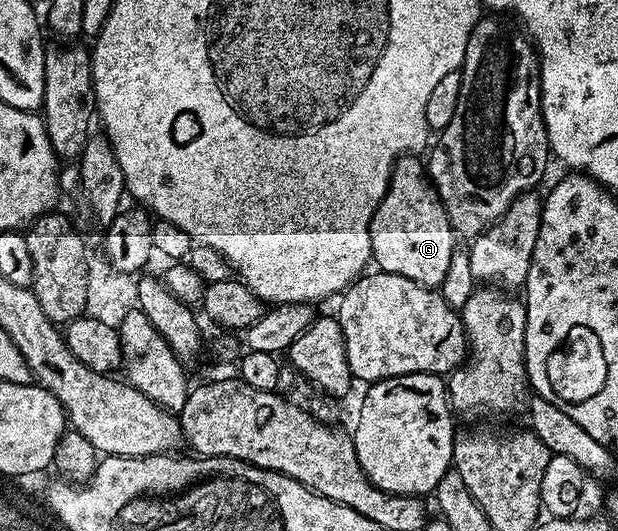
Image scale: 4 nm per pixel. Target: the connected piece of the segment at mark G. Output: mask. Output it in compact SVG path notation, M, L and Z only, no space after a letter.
M413 154L400 156L395 162L393 173L389 179L389 189L375 210L371 218L371 250L373 251L372 263L380 271L399 274L403 278L411 278L411 282L422 284L425 288L440 289L441 283L447 278L447 266L451 266L451 258L455 251L455 233L449 222L449 216L445 213L445 207L433 189L427 175L424 163L417 161Z

